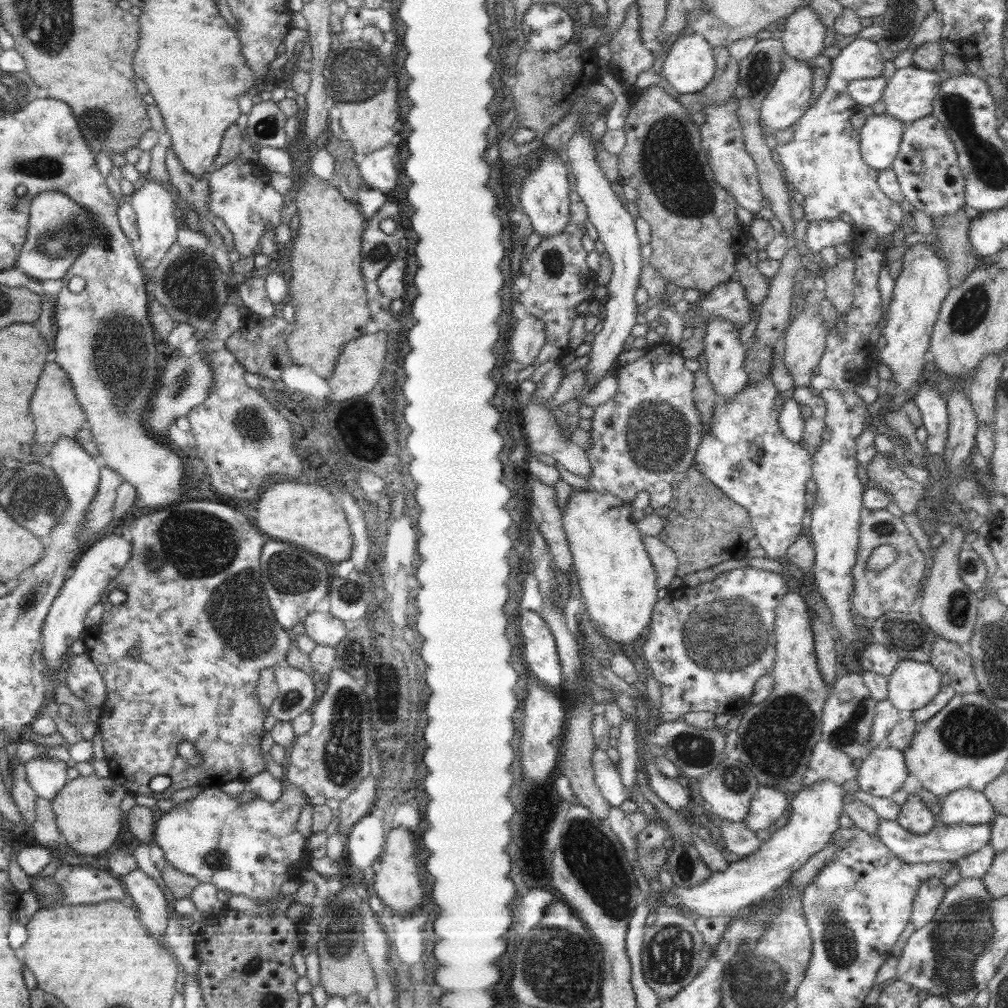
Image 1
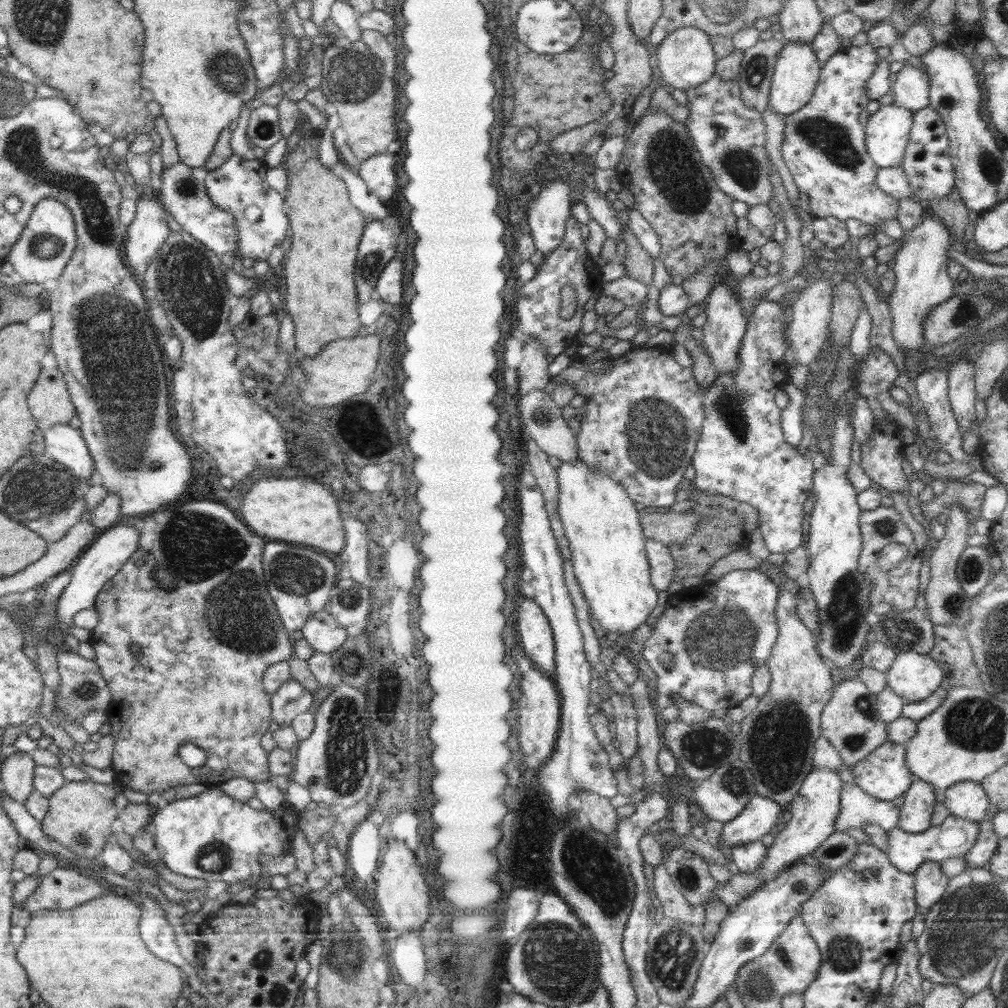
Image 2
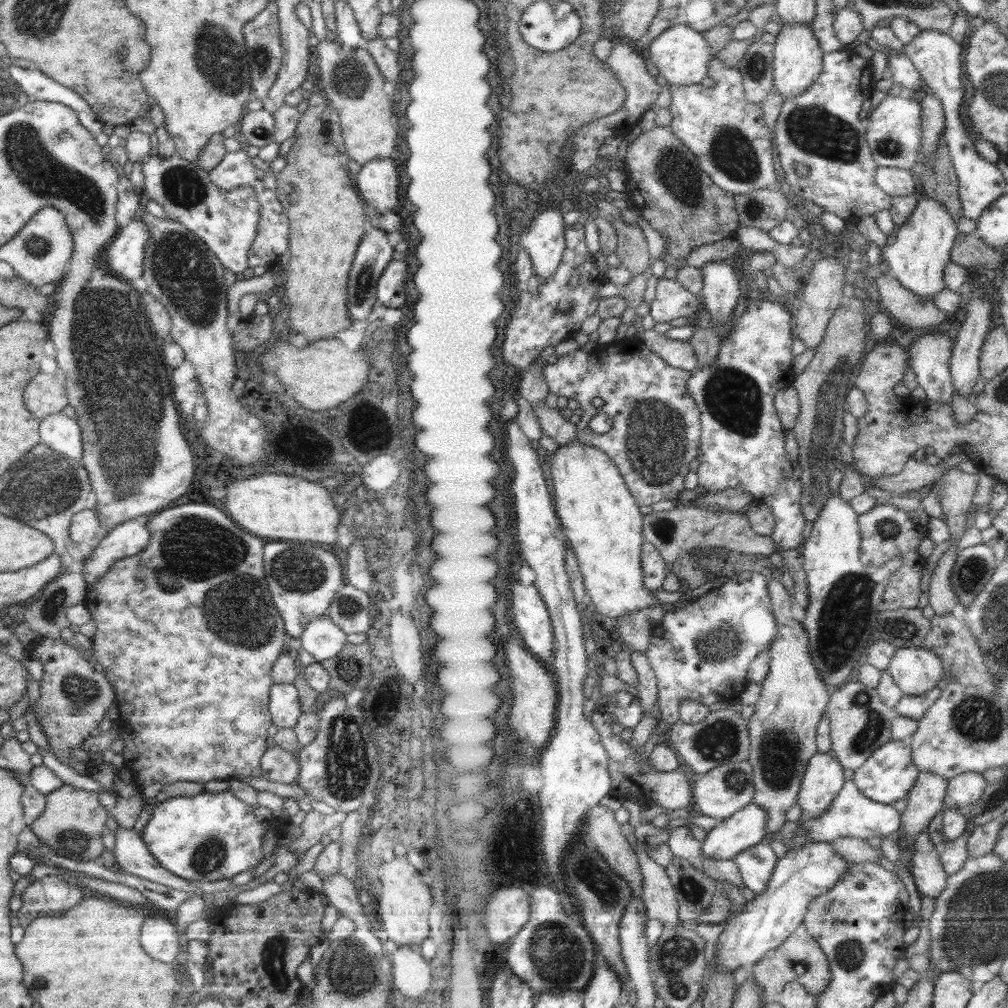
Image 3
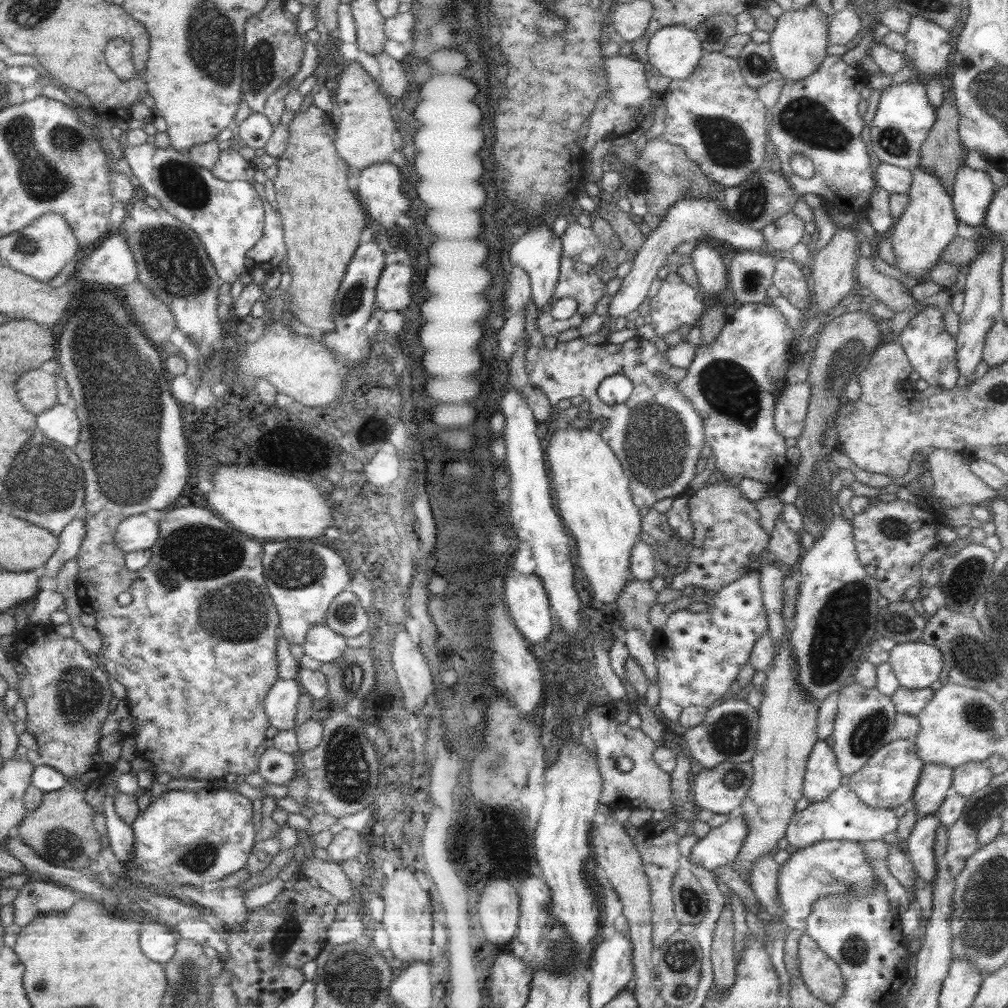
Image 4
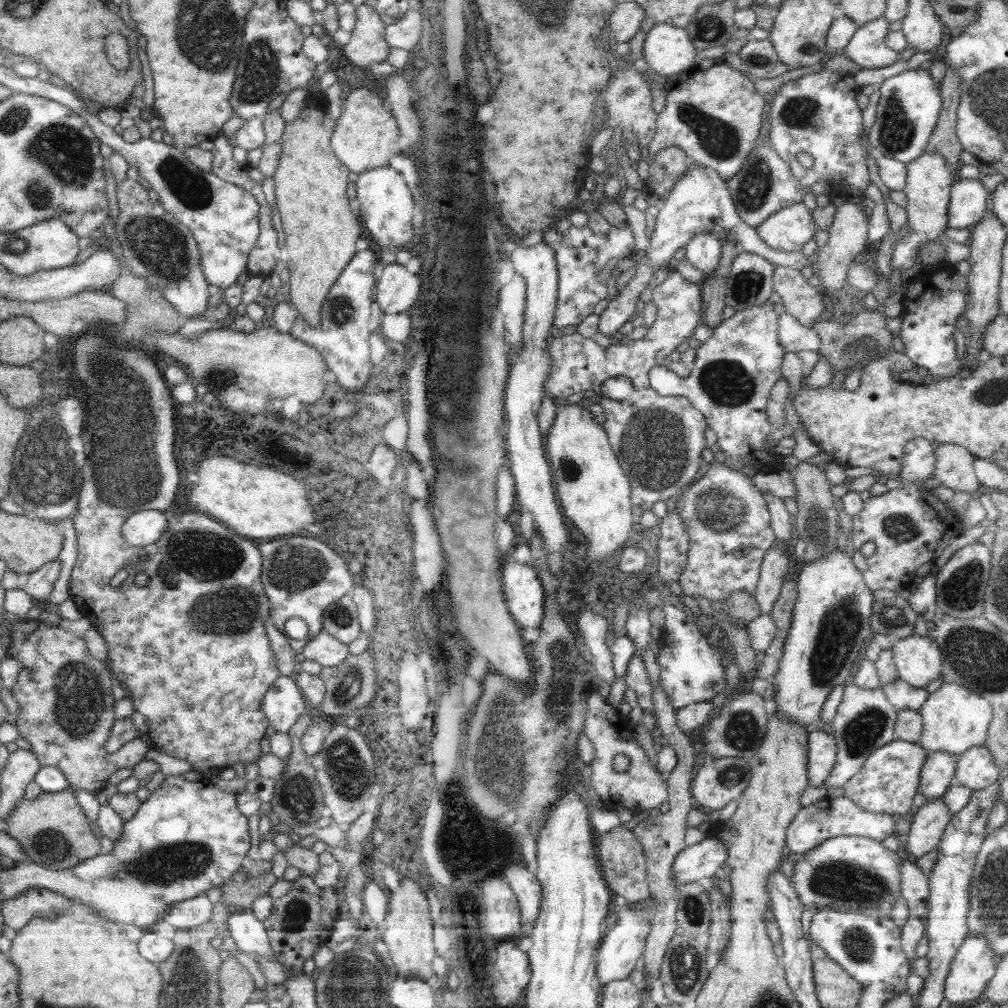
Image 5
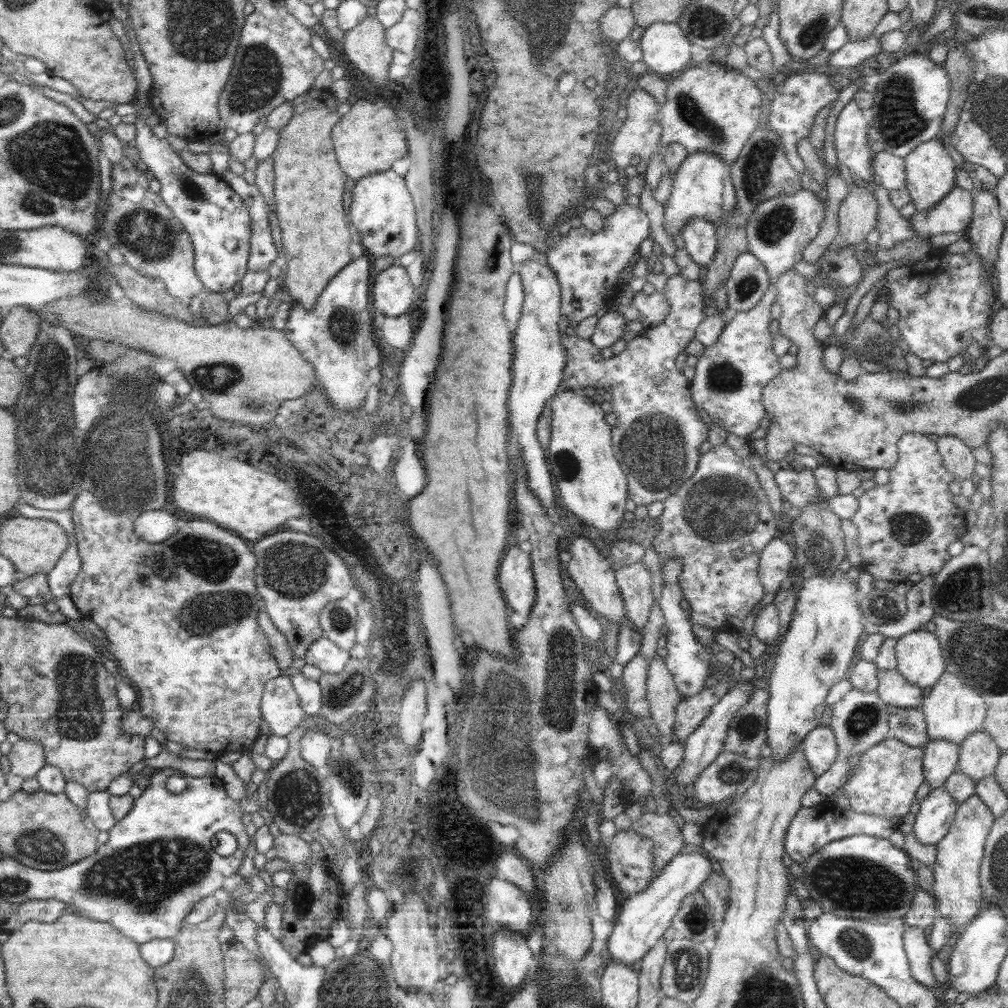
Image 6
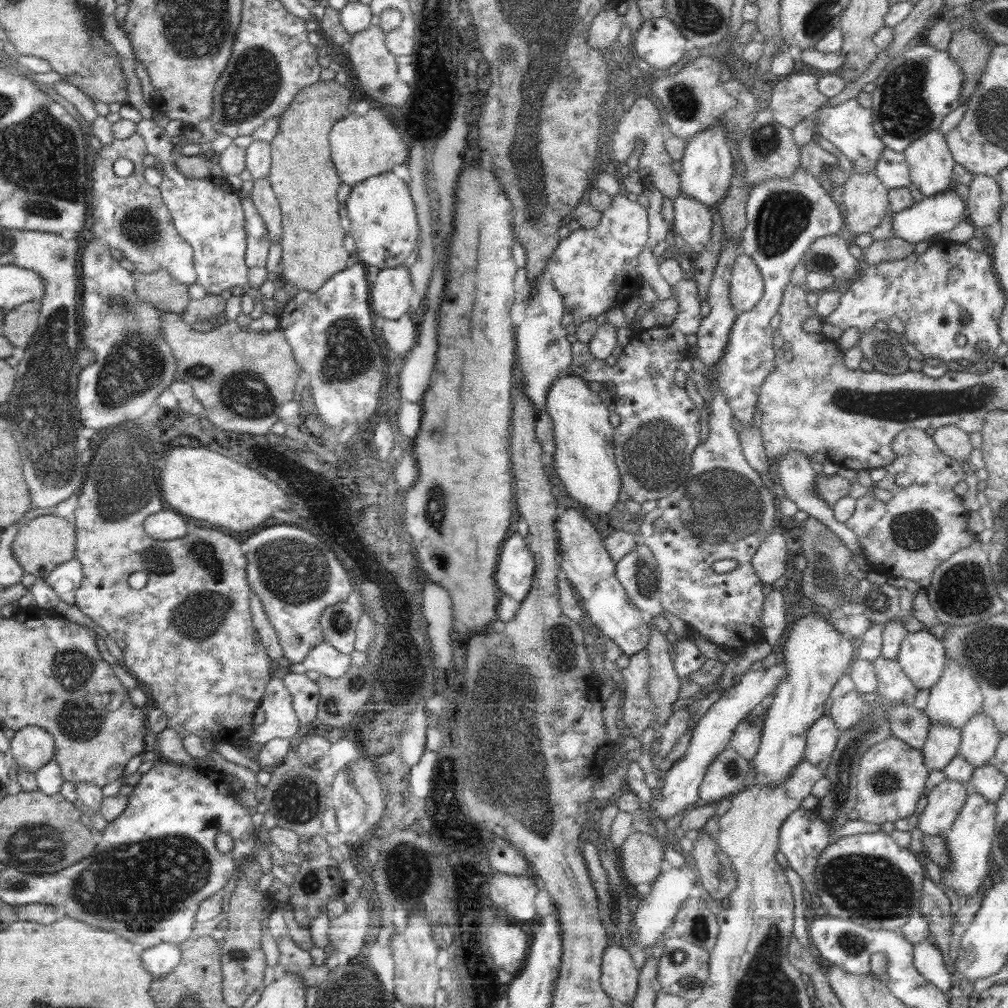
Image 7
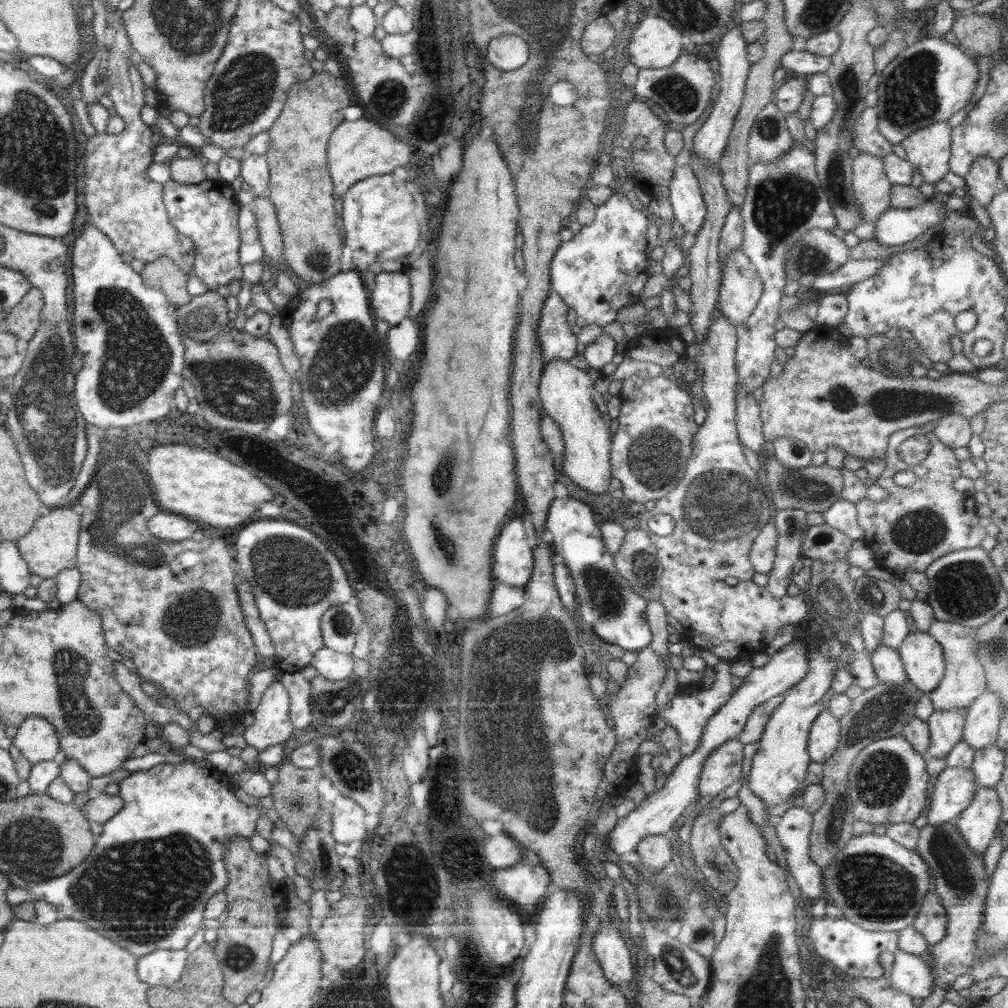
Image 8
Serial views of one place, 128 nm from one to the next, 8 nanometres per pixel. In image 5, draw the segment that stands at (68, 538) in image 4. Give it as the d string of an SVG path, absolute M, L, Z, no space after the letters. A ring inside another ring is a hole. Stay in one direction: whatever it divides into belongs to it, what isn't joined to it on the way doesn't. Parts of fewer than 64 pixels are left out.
M60 559L50 561L36 572L17 574L18 589L27 592L39 605L45 605L52 592L54 582L60 576Z

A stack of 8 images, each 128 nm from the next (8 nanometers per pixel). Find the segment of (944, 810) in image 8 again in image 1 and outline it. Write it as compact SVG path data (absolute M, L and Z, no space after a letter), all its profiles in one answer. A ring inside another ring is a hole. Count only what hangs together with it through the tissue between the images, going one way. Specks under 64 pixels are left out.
M935 877L926 880L920 886L913 900L910 917L910 923L914 924L916 929L922 928L931 922L947 890L942 880Z

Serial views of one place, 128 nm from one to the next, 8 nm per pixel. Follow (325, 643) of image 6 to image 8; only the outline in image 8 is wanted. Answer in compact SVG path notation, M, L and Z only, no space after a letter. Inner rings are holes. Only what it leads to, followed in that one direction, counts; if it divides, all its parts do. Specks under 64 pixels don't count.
M322 647L314 653L310 664L316 668L320 675L330 680L342 680L353 673L353 658L335 650Z

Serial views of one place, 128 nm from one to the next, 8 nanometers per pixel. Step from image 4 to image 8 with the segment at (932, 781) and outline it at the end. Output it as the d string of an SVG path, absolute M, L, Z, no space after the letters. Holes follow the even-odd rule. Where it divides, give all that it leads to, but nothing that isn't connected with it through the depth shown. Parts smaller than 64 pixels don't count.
M962 708L931 714L927 721L930 730L927 757L946 758L953 746L962 741L965 714Z

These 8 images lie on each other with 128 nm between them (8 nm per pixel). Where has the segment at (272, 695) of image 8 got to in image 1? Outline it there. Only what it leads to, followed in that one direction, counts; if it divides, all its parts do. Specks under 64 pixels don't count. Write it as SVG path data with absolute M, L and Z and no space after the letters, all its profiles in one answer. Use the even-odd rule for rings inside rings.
M284 662L274 668L278 682L278 696L272 702L268 712L277 720L291 721L298 715L310 711L316 700L316 687L312 676Z

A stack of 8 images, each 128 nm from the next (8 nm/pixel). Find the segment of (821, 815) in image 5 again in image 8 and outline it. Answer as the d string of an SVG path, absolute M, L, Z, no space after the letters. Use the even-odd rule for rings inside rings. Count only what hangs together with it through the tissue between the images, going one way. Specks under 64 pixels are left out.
M797 805L780 818L780 824L775 829L786 853L788 869L803 897L814 900L822 899L825 890L821 868L809 856L812 825L813 814Z

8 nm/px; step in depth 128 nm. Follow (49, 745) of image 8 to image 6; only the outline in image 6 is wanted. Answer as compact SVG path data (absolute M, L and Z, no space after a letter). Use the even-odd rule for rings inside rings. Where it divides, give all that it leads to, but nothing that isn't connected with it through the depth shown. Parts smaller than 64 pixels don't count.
M21 738L12 744L9 755L10 771L5 775L6 785L11 794L18 792L24 780L35 778L38 771L46 764L42 744L32 738Z

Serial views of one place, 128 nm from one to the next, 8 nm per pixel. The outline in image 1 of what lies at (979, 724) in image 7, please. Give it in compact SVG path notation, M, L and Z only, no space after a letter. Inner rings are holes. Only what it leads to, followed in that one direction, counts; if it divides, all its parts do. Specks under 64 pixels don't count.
M962 788L950 792L941 798L940 812L936 822L945 826L957 826L957 824L989 825L994 820L996 813L993 806L982 792L976 792L972 788Z

